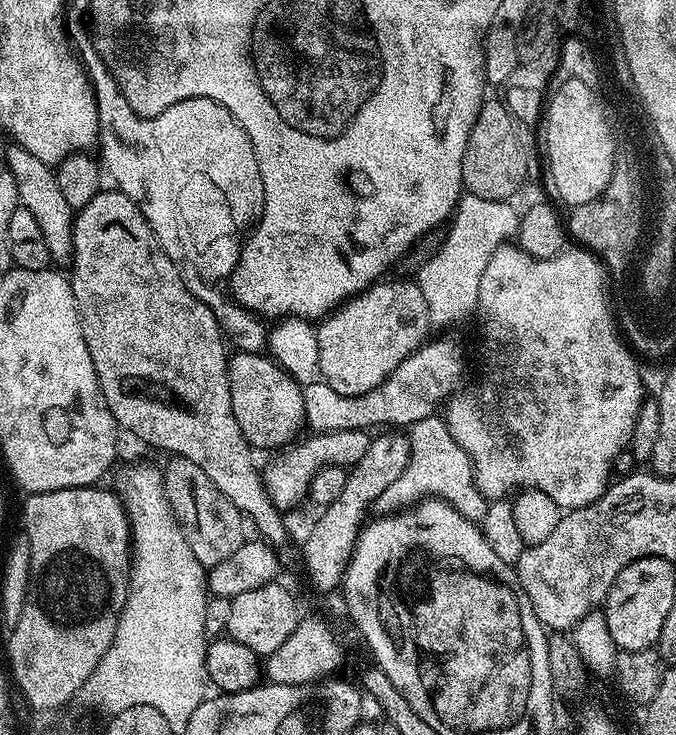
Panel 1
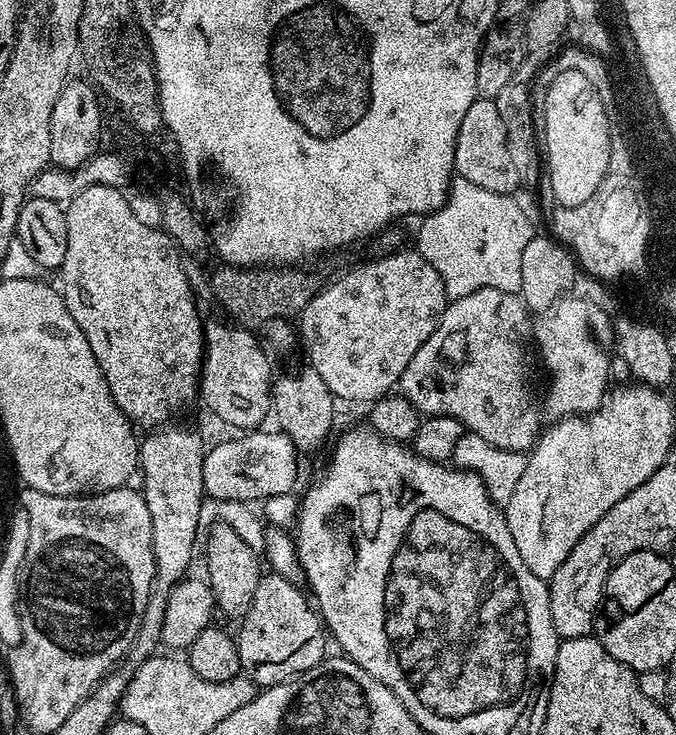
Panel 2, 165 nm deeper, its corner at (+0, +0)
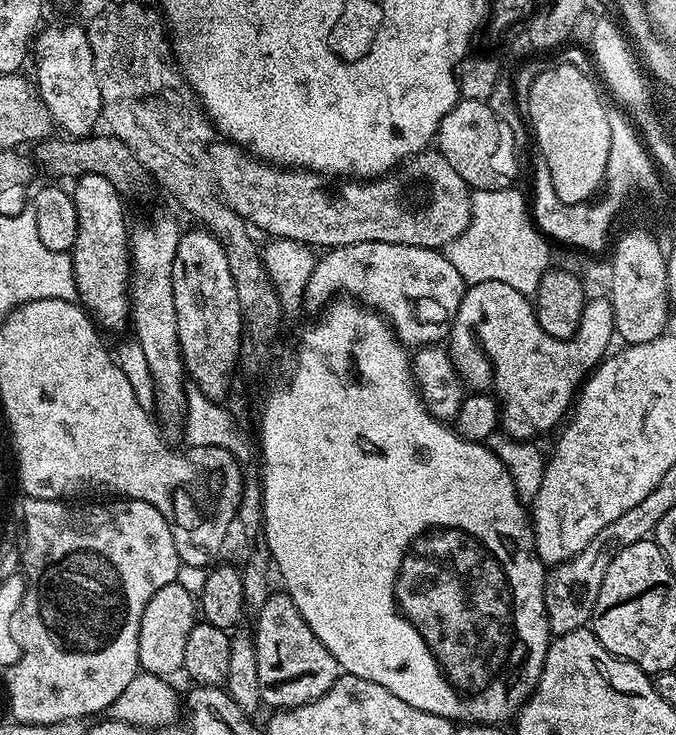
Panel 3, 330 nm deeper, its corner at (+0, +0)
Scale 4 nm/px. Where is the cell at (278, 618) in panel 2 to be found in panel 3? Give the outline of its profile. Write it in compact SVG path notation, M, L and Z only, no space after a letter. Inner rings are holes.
M273 591L254 622L258 678L262 685L263 703L269 704L269 709L297 708L314 698L322 698L322 694L334 686L342 674L341 666L334 654L322 646L314 630L306 626L306 618L298 614L298 606L294 606L287 592Z

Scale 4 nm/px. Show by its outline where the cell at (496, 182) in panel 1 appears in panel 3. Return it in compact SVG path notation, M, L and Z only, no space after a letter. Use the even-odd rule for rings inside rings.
M461 99L442 118L440 128L434 137L435 147L454 166L456 173L462 177L469 189L502 190L513 187L517 183L516 175L520 172L518 150L514 146L514 137L510 134L510 126L490 110L485 101L470 101Z

